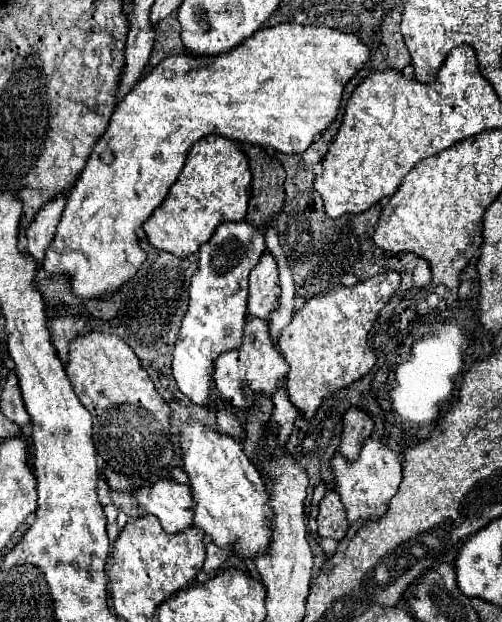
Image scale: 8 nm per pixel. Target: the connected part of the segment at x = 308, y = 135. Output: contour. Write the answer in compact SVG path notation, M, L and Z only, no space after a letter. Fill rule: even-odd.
M300 24L264 26L228 54L178 54L164 58L118 102L106 134L94 146L86 168L68 194L62 220L46 250L42 270L48 276L64 274L80 300L98 300L114 294L144 264L146 252L140 248L136 230L166 198L170 186L184 168L188 150L194 142L214 132L284 154L304 154L314 142L314 136L334 124L344 86L368 62L370 50L358 36L326 26Z

